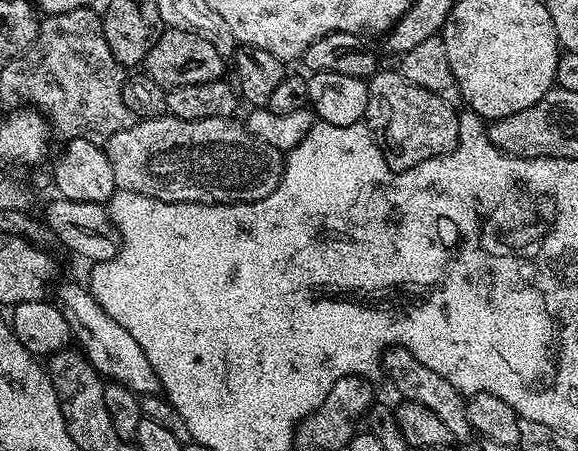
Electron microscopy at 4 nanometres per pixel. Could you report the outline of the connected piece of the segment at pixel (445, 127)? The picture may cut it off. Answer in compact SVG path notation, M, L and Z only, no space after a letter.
M376 69L367 82L367 91L369 104L365 121L371 127L371 133L375 135L379 145L383 147L383 155L392 170L408 170L425 160L447 154L458 144L460 115L456 107L445 104L441 96L433 96L433 92L425 88L417 88L417 84L409 84L409 80L405 80L398 69Z

